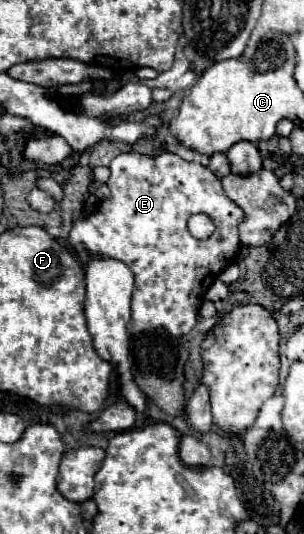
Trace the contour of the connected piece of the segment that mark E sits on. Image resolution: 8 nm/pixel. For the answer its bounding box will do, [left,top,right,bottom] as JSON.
[70,152,242,336]

